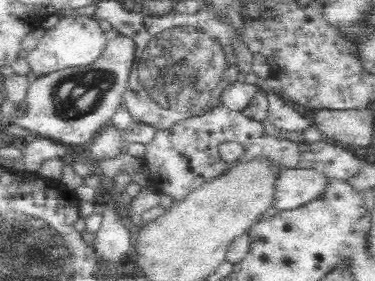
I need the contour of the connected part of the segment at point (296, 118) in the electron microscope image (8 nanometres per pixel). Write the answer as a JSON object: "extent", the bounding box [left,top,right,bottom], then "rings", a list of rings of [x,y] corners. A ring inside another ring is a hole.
{"extent":[265,88,312,135],"rings":[[[268,88],[266,95],[269,99],[269,112],[265,118],[265,123],[272,131],[283,135],[286,132],[303,132],[312,126],[309,119],[285,104],[279,97],[279,90]]]}

